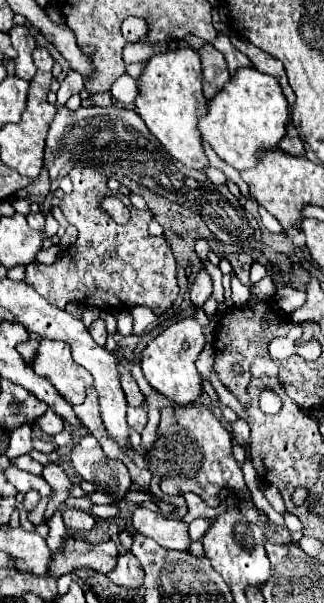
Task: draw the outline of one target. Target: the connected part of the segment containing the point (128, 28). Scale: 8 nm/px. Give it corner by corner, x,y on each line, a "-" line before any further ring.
127,18
121,26
121,32
129,42
135,44
147,34
147,22
143,18

